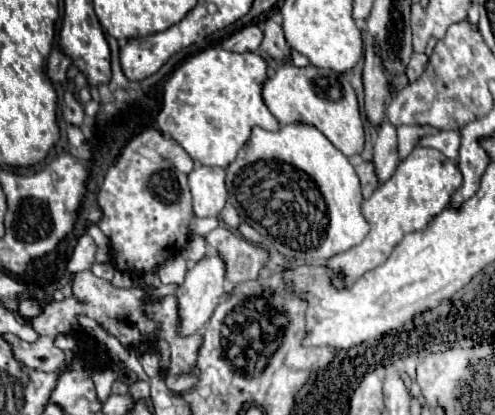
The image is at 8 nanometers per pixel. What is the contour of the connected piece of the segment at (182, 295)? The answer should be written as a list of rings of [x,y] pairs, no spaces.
[[[213,254],[197,262],[193,268],[187,270],[185,282],[177,288],[175,298],[177,298],[177,308],[179,308],[179,326],[177,334],[179,336],[193,336],[195,332],[201,332],[203,326],[209,322],[215,306],[221,302],[225,294],[225,270],[223,270],[223,260]]]

